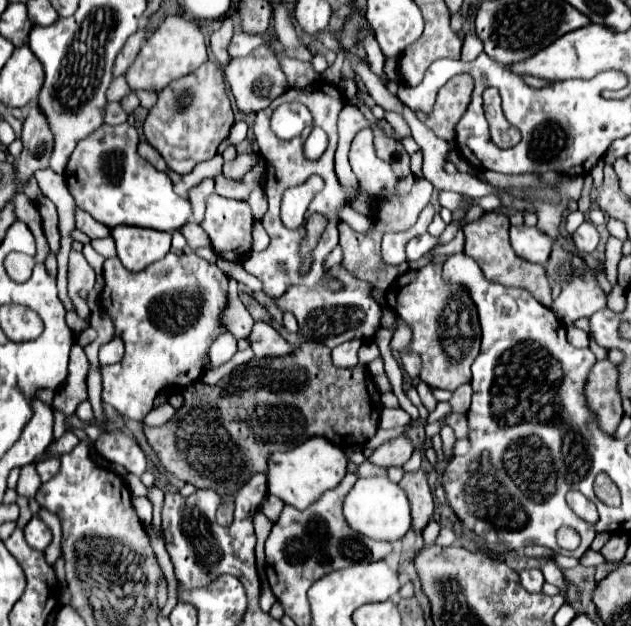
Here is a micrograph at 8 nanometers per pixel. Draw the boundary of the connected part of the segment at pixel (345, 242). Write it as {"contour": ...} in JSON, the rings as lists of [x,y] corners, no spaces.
{"contour":[[[341,224],[339,230],[341,230],[339,246],[343,248],[343,266],[351,274],[357,274],[357,278],[369,282],[373,288],[387,290],[397,276],[409,270],[407,262],[401,264],[399,268],[381,262],[377,232],[371,232],[373,236],[359,234],[349,224]]]}

